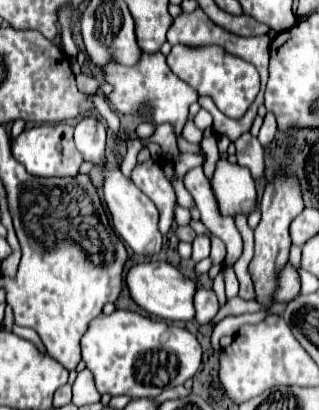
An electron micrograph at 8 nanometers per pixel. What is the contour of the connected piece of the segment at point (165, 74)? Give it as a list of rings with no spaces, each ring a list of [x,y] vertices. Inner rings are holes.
[[[160,51],[158,53],[144,53],[140,63],[134,65],[134,67],[124,67],[120,63],[110,63],[102,71],[104,71],[106,83],[110,83],[114,87],[114,91],[108,95],[108,101],[110,101],[110,105],[116,113],[150,119],[156,125],[170,123],[170,125],[174,125],[174,135],[176,135],[176,143],[178,143],[180,153],[202,155],[200,145],[188,143],[182,137],[182,129],[188,121],[188,107],[194,101],[198,101],[198,93],[196,93],[196,89],[192,89],[188,83],[184,83],[180,77],[176,77],[172,73],[172,69],[166,63],[166,57]],[[144,103],[148,103],[152,107],[152,115],[138,115],[138,105],[144,105]]]

